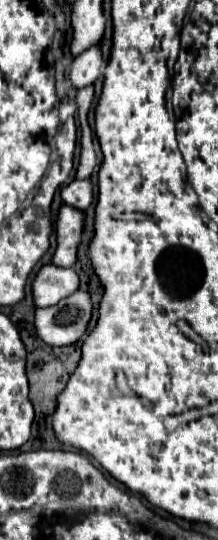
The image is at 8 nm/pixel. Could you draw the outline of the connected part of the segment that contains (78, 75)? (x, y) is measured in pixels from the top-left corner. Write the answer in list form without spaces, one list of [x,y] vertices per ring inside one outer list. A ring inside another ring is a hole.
[[[94,44],[92,48],[78,54],[70,68],[70,84],[76,88],[84,88],[96,82],[96,78],[102,74],[106,66],[106,58],[102,54],[102,46]]]

